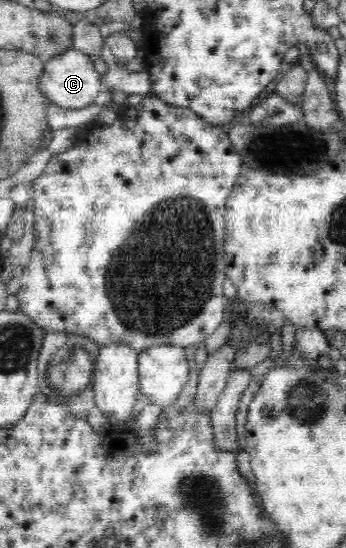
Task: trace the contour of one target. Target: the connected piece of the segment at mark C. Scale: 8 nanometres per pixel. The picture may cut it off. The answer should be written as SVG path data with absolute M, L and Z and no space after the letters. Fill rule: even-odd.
M73 48L64 53L51 57L44 66L43 75L39 80L39 89L43 91L45 99L61 108L85 108L95 102L99 92L104 90L101 86L102 75L95 70L90 55Z

